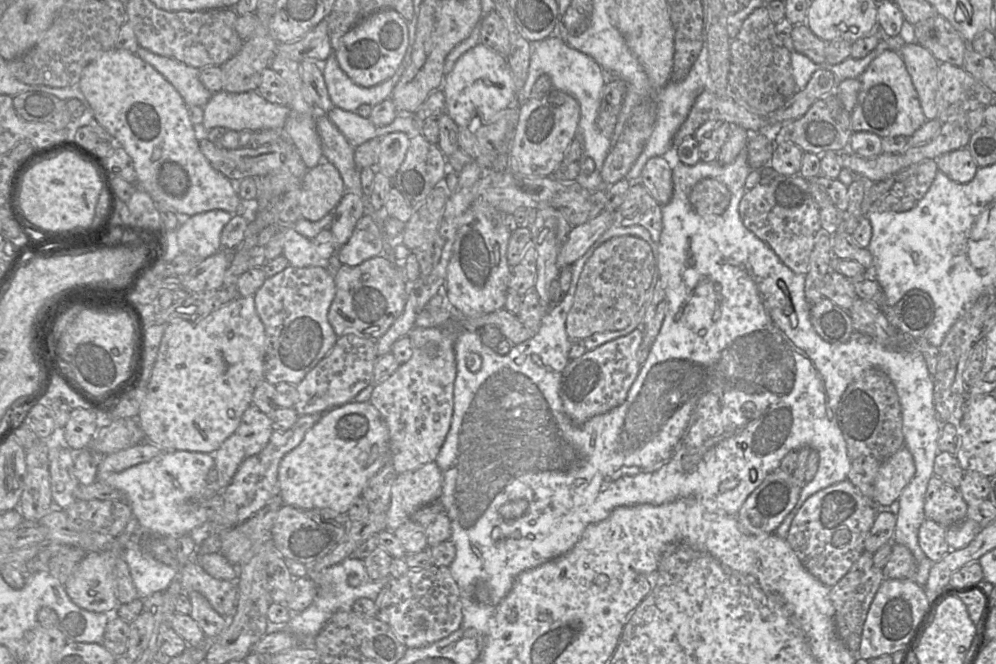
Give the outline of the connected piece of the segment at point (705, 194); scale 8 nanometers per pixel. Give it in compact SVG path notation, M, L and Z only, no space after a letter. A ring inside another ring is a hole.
M713 178L697 182L689 195L692 209L700 215L721 215L729 205L730 198L728 188Z

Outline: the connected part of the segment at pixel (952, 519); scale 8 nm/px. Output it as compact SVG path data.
M931 476L924 497L926 519L947 528L967 518L967 506L958 488Z

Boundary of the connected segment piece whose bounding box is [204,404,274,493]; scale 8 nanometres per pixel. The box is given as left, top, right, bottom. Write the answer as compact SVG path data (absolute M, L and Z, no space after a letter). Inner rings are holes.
M252 404L242 415L236 431L224 441L221 447L216 452L204 453L209 454L215 461L215 468L220 474L221 493L230 484L242 462L259 454L267 446L273 431L269 416Z

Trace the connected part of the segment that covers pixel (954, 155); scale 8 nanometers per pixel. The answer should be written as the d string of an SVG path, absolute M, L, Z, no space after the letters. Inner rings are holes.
M967 147L954 150L936 159L938 170L957 183L969 183L978 166Z

